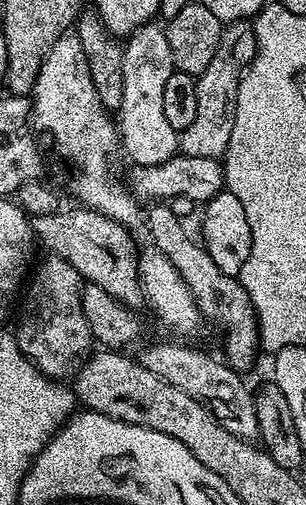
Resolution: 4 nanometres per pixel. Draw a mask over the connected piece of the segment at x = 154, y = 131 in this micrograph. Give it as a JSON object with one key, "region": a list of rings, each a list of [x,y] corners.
{"region":[[[155,22],[145,23],[127,36],[123,44],[122,105],[118,112],[118,143],[137,167],[158,165],[178,151],[178,132],[170,129],[162,106],[162,85],[174,69],[166,30]]]}

